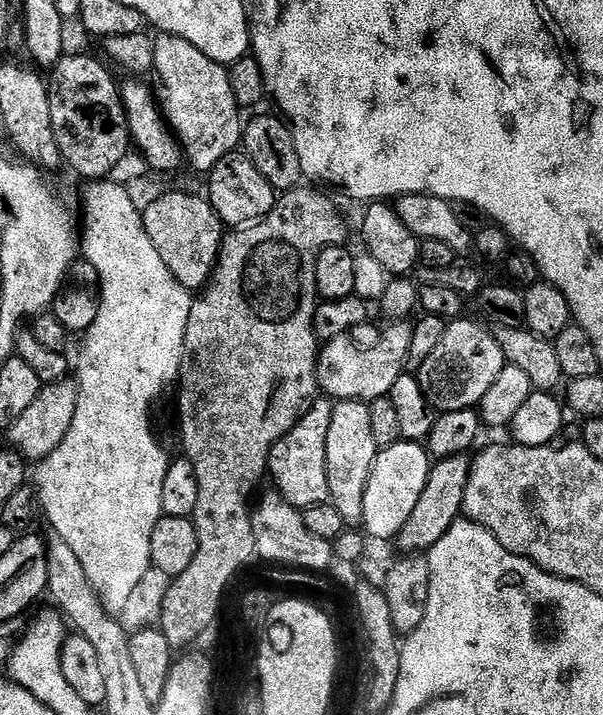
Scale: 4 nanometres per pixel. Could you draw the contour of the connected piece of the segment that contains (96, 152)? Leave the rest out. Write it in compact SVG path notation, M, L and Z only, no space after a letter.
M71 54L65 55L54 68L56 77L51 77L50 80L50 95L52 98L52 126L56 130L57 136L60 138L60 151L63 159L72 163L72 168L80 176L85 176L85 181L95 182L97 180L103 180L113 175L112 171L123 162L128 156L128 147L133 147L133 138L131 130L128 128L127 111L124 109L123 98L121 96L121 85L118 80L108 73L108 68L100 60L95 60L92 56L71 56Z

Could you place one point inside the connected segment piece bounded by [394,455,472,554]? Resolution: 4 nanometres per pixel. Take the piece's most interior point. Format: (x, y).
(442, 503)

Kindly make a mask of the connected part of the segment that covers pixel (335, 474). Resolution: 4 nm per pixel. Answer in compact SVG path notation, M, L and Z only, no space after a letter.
M363 400L337 401L333 407L327 439L327 470L331 499L347 525L363 521L363 494L369 484L374 462L380 451L371 405Z

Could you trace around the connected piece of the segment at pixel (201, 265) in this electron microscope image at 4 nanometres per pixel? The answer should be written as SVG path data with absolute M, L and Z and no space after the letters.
M163 191L142 212L147 233L158 247L162 260L191 292L203 289L211 281L226 235L226 225L211 201L200 196Z

